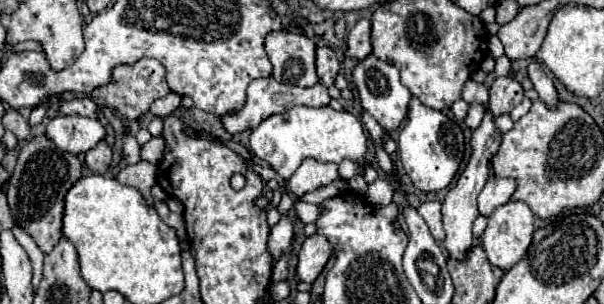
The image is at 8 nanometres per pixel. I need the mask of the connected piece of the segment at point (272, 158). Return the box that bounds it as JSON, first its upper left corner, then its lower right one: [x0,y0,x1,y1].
[250,106,366,180]

